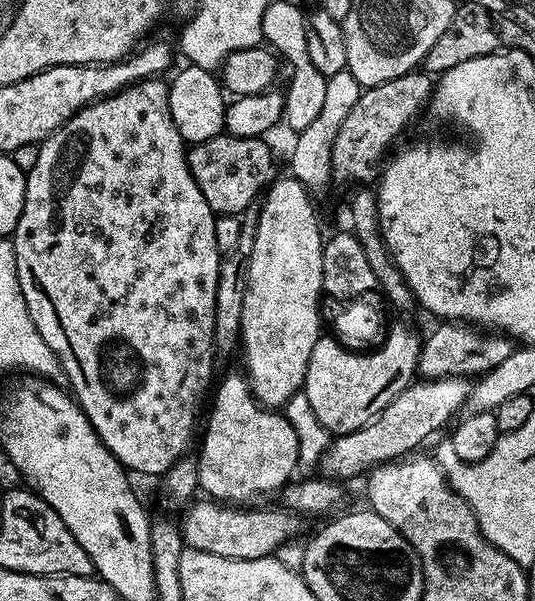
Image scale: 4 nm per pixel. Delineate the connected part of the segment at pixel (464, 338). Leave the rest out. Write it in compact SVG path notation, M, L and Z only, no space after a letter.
M439 322L435 329L422 341L419 350L420 377L428 380L441 380L450 376L478 378L484 376L493 366L501 366L513 350L513 344L506 335L492 334L462 322Z

